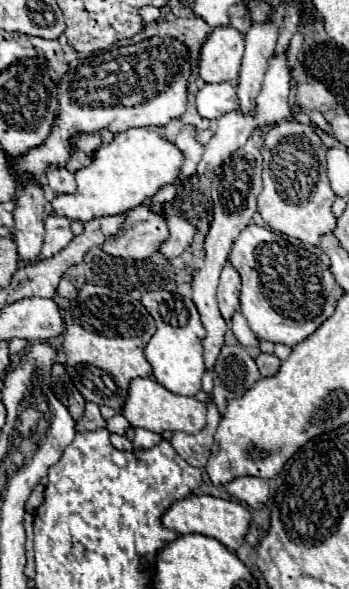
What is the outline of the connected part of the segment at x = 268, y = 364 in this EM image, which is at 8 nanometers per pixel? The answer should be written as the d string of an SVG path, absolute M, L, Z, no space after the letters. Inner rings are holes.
M259 354L255 362L259 366L261 376L273 376L279 370L279 364L281 364L281 360L275 354Z

